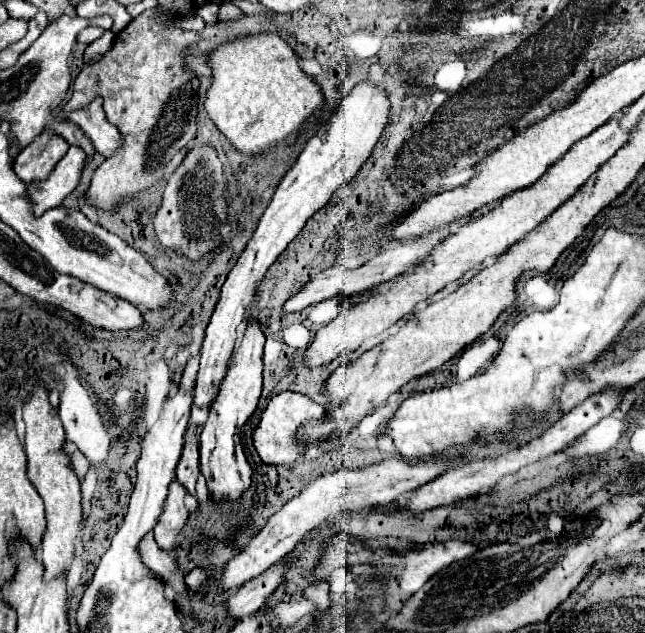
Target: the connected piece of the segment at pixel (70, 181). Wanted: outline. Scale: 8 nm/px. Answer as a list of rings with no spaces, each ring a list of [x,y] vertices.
[[[69,147],[67,155],[57,161],[55,169],[43,181],[27,183],[27,197],[31,197],[35,215],[43,215],[47,209],[59,207],[61,201],[79,185],[85,153],[79,147]]]

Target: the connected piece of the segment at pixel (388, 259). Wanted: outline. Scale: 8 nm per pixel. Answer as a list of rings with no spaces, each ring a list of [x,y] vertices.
[[[455,223],[455,225],[449,225],[431,232],[431,235],[427,237],[421,237],[417,241],[405,241],[405,242],[391,242],[388,244],[383,253],[379,253],[375,259],[371,259],[369,263],[357,267],[357,269],[343,269],[341,265],[335,265],[335,267],[329,267],[325,271],[319,271],[317,275],[313,275],[295,295],[291,295],[291,299],[285,301],[283,305],[283,313],[295,313],[295,311],[301,311],[313,303],[319,303],[319,301],[325,301],[329,297],[335,297],[335,295],[343,295],[343,297],[353,297],[381,281],[389,281],[393,277],[397,277],[400,274],[409,271],[413,268],[413,265],[417,265],[425,255],[428,255],[435,245],[441,242],[441,239],[446,239],[453,231],[455,227],[461,225],[461,223]]]

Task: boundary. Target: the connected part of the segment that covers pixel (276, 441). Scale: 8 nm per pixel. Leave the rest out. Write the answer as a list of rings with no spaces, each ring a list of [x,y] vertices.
[[[283,391],[283,393],[277,393],[269,399],[265,411],[261,413],[261,421],[259,425],[253,429],[253,447],[257,449],[259,457],[263,463],[275,463],[275,465],[281,465],[281,463],[293,463],[299,453],[305,449],[303,445],[299,445],[295,441],[295,433],[297,429],[305,423],[305,421],[311,421],[311,419],[319,419],[325,415],[325,409],[313,401],[309,401],[305,395],[301,393],[291,393],[291,391]]]

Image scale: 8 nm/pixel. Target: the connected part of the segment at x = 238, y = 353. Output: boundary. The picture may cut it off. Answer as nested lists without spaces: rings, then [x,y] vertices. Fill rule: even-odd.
[[[245,321],[245,331],[239,341],[239,347],[233,351],[233,357],[227,365],[227,373],[219,385],[219,393],[209,409],[209,417],[201,429],[201,471],[207,479],[209,493],[217,499],[237,499],[251,485],[251,465],[241,445],[241,431],[247,419],[253,415],[261,385],[263,385],[263,345],[265,335],[259,321]]]

